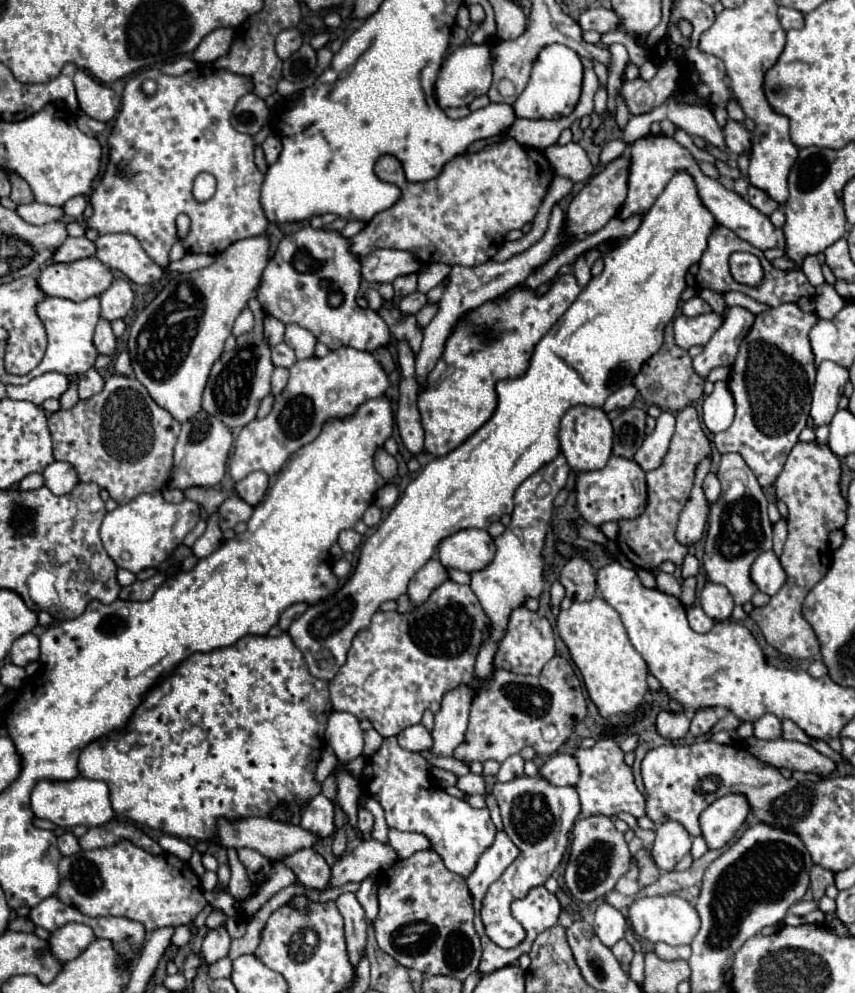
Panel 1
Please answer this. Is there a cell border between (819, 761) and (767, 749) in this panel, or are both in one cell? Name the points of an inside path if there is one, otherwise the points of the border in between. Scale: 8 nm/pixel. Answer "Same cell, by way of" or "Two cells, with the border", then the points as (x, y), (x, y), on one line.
Same cell, by way of (788, 747)

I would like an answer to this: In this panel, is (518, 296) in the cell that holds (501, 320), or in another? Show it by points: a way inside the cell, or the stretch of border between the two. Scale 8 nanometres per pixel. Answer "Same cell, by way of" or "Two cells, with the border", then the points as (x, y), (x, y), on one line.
Same cell, by way of (514, 310)

